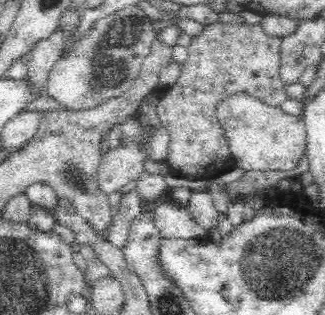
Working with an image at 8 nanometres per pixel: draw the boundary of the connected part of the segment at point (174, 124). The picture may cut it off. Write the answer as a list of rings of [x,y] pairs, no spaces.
[[[217,21],[205,25],[201,33],[192,37],[187,46],[188,57],[181,64],[181,73],[176,83],[160,91],[161,101],[156,107],[160,125],[167,130],[170,137],[166,161],[174,174],[210,180],[233,165],[228,141],[214,114],[215,104],[223,96],[243,92],[257,96],[273,106],[280,106],[287,99],[285,82],[279,77],[280,41],[277,37],[268,36],[261,25],[246,22],[229,24]]]

